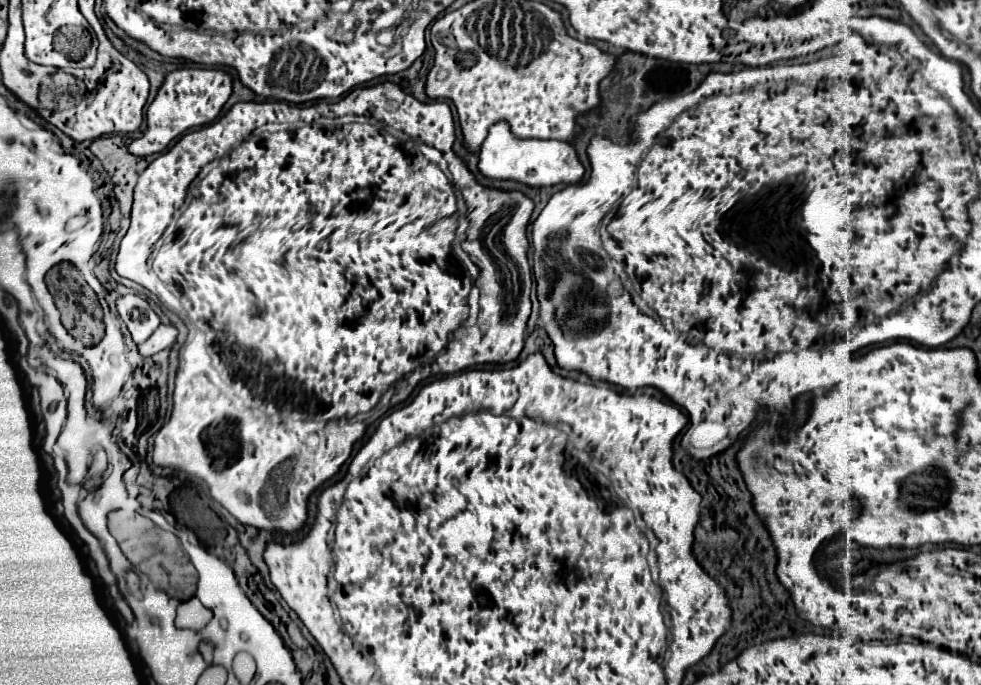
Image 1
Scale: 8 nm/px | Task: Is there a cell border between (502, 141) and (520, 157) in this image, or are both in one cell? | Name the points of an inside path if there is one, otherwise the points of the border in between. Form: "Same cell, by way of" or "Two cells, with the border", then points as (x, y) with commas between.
Same cell, by way of (511, 149)

